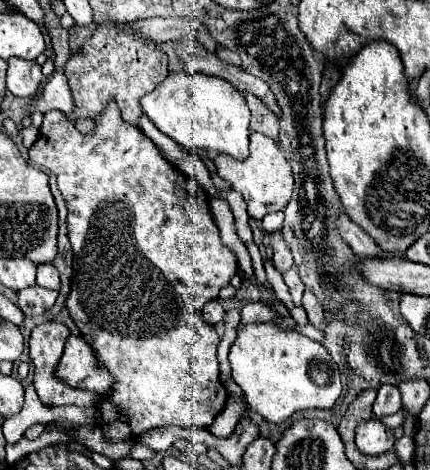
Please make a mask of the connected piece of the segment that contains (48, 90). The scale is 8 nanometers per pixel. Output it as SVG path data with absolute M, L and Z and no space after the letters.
M55 70L53 76L49 78L49 82L43 86L41 96L35 98L29 106L27 106L29 114L33 112L49 112L49 110L59 110L63 114L73 110L73 98L69 92L69 84L67 78L63 74L63 70Z

